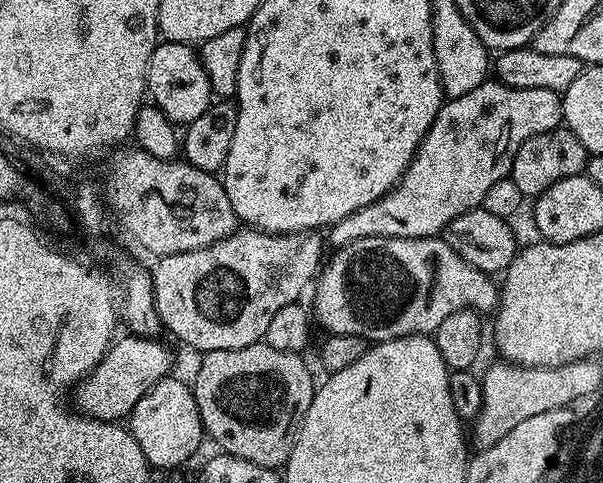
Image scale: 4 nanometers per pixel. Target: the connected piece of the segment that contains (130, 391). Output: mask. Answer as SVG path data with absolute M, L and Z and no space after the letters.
M116 337L103 359L76 387L75 406L78 413L102 422L119 422L130 415L137 400L144 398L161 379L172 373L171 350L167 346L162 346L162 341L156 338L126 337Z

